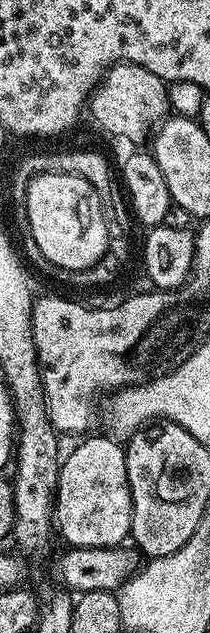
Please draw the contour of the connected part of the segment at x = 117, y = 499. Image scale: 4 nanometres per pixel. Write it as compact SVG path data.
M87 436L71 455L62 459L59 468L59 479L55 489L55 508L53 526L61 537L67 541L68 547L105 548L106 546L122 546L128 541L131 533L131 489L127 476L127 451L119 446L114 437L91 438Z

